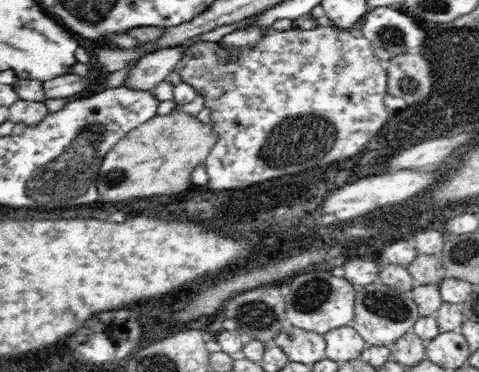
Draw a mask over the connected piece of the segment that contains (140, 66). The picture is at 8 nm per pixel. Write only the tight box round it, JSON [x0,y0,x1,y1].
[122,47,183,91]

